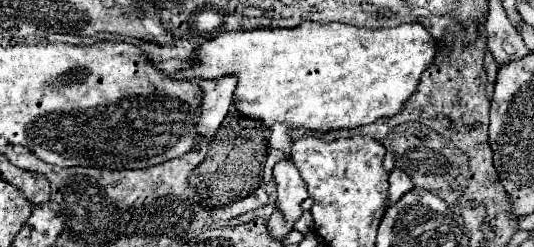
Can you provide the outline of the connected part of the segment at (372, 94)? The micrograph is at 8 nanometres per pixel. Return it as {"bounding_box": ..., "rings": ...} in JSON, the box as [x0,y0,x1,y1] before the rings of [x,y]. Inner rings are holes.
{"bounding_box":[177,23,437,131],"rings":[[[303,23],[299,27],[293,29],[253,29],[253,31],[229,31],[229,33],[221,33],[213,39],[207,39],[199,49],[197,49],[197,65],[177,73],[177,79],[217,79],[221,75],[237,75],[239,83],[237,83],[237,91],[235,91],[235,107],[241,115],[245,117],[253,117],[253,119],[261,119],[267,127],[271,127],[275,121],[281,121],[285,125],[291,127],[309,127],[315,131],[329,131],[329,129],[353,129],[359,125],[367,125],[373,123],[381,117],[393,117],[397,113],[401,113],[405,109],[405,103],[413,97],[413,93],[417,91],[421,73],[433,63],[435,59],[435,51],[437,51],[437,41],[429,35],[429,31],[423,25],[397,25],[397,27],[381,27],[381,29],[365,29],[365,27],[355,27],[355,25],[347,25],[347,23]]]}

